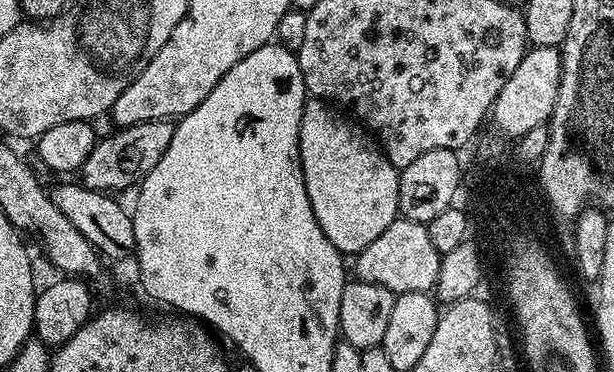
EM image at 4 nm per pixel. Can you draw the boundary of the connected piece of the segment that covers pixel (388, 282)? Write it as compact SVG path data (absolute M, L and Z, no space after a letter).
M399 218L380 234L380 238L368 242L362 252L352 260L352 272L364 282L376 282L395 294L400 292L430 292L438 283L443 253L436 250L430 237L430 229L420 222Z

